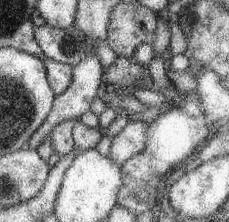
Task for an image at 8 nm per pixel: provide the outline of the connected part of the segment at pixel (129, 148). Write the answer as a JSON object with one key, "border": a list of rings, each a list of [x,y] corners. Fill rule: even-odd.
{"border":[[[142,120],[129,121],[111,141],[110,158],[123,164],[146,148],[148,123]]]}

